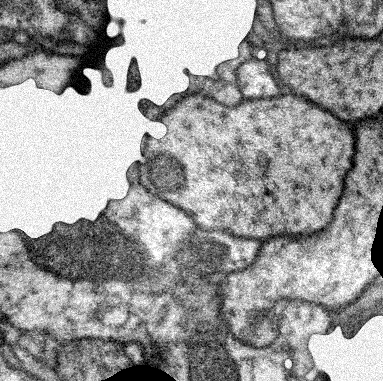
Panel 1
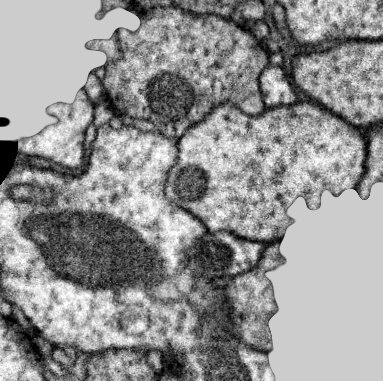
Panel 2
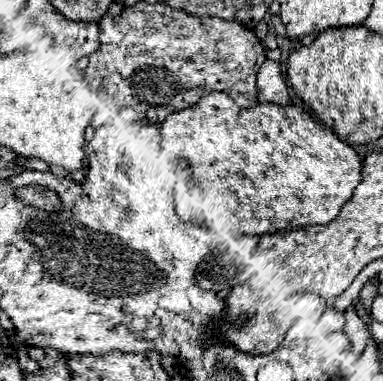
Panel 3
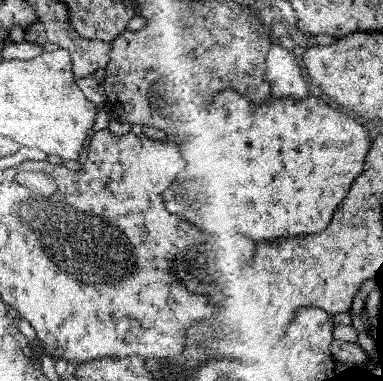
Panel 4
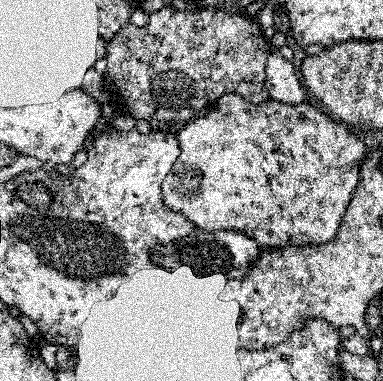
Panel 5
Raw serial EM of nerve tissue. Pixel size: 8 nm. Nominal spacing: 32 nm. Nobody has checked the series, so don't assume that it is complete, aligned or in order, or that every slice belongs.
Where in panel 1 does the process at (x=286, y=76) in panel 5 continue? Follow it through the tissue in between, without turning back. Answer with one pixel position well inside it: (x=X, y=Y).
(x=256, y=83)

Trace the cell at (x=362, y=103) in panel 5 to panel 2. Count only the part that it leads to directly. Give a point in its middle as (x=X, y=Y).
(x=361, y=82)

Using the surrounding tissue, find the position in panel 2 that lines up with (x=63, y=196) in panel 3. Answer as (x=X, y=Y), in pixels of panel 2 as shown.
(x=60, y=191)

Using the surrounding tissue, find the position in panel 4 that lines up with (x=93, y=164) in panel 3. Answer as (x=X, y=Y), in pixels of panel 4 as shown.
(x=91, y=157)

